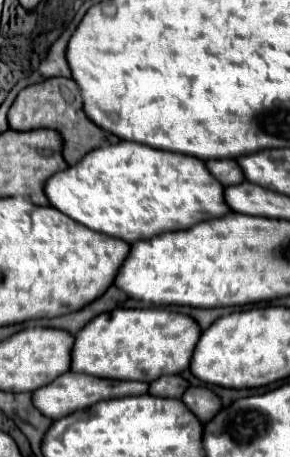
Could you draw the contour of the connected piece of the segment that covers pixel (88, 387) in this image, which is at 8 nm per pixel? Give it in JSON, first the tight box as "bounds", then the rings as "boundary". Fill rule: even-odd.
{"bounds":[32,371,148,419],"boundary":[[[72,371],[60,375],[52,383],[32,391],[32,405],[50,419],[60,419],[72,411],[90,407],[92,403],[98,403],[100,399],[114,399],[124,395],[140,395],[148,391],[148,383],[142,381],[112,381],[112,379],[96,379],[90,375],[72,375]]]}

